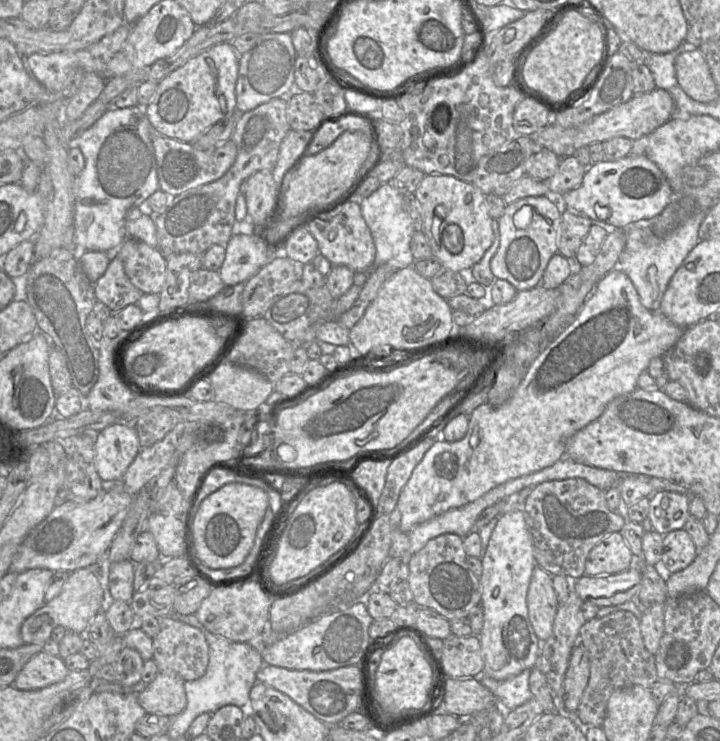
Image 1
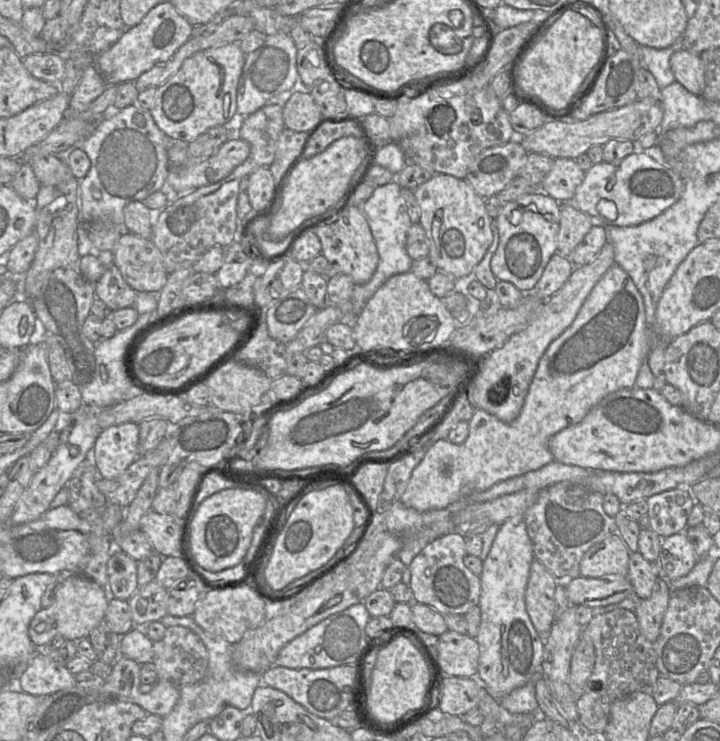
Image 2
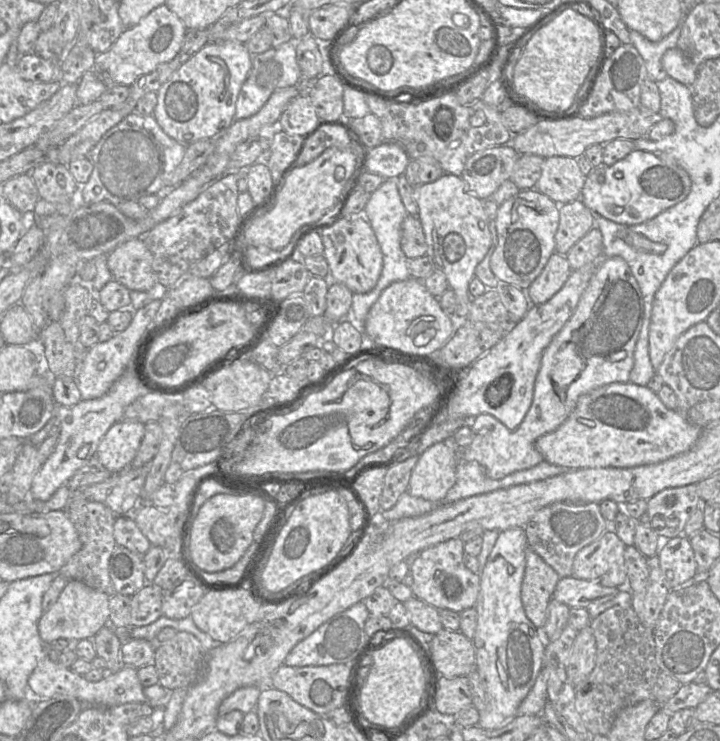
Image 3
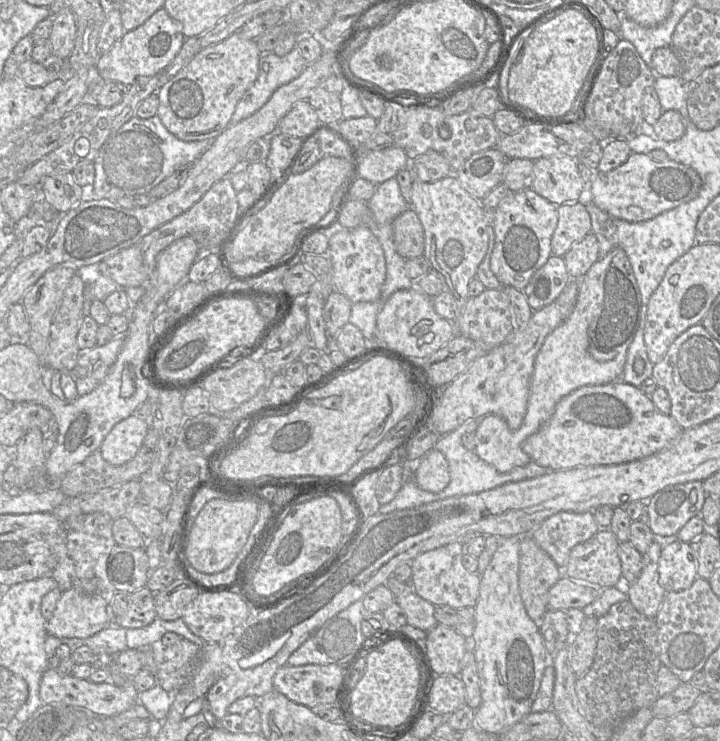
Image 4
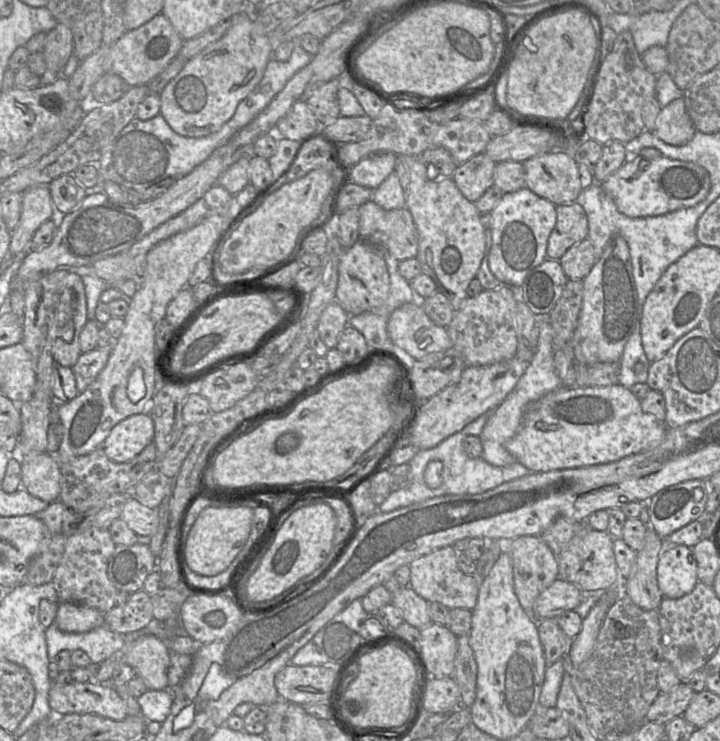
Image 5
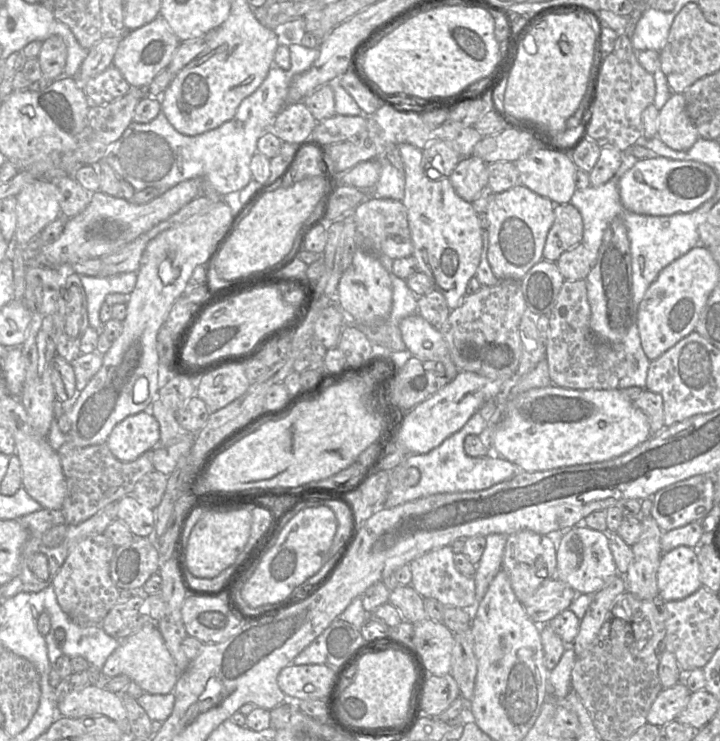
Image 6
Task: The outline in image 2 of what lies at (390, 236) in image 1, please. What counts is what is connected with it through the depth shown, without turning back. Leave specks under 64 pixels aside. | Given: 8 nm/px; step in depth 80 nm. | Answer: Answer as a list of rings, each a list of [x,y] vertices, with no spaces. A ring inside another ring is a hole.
[[[397,179],[376,187],[371,197],[361,206],[371,229],[378,253],[379,262],[370,281],[365,284],[355,284],[352,302],[353,318],[363,309],[367,301],[392,276],[411,271],[413,259],[406,248],[408,231],[412,225],[405,201],[401,196],[401,186]]]

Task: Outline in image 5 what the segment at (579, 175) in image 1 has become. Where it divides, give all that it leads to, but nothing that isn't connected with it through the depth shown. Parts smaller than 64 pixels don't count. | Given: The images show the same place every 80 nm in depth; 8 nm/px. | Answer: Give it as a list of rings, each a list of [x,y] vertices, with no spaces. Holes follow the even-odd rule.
[[[564,152],[536,155],[523,166],[526,187],[557,206],[575,202],[583,190],[578,164]]]

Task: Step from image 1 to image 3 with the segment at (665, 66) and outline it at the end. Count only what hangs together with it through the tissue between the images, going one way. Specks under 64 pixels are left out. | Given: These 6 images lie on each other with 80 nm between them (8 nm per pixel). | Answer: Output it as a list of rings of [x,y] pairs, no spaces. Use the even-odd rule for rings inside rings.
[[[683,20],[666,37],[657,42],[648,40],[635,30],[629,30],[630,43],[643,58],[648,75],[654,81],[661,81],[668,76],[662,66],[661,59],[668,49],[677,47],[682,26]]]

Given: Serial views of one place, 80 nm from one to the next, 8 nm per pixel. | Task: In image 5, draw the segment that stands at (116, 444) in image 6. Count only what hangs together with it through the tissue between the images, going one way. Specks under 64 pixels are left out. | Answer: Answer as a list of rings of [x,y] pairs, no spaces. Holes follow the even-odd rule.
[[[138,413],[117,423],[101,447],[111,461],[125,463],[134,459],[153,438],[153,419],[150,415]]]

